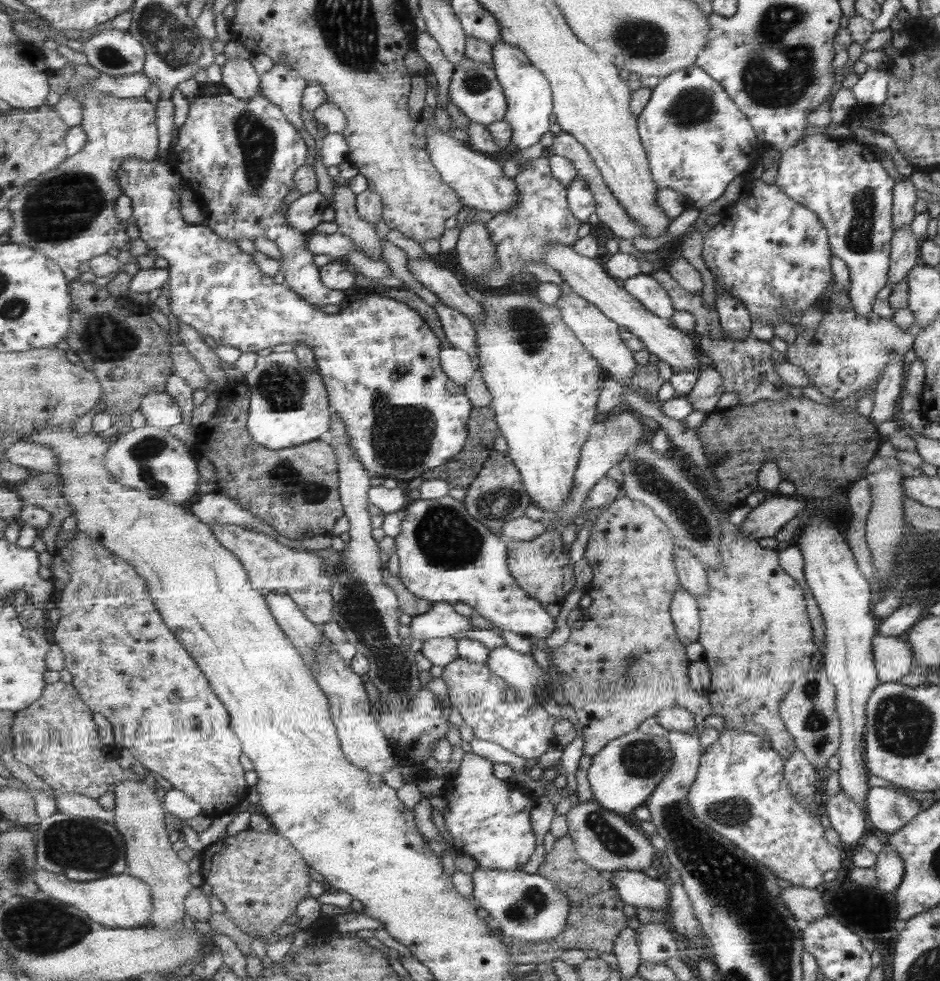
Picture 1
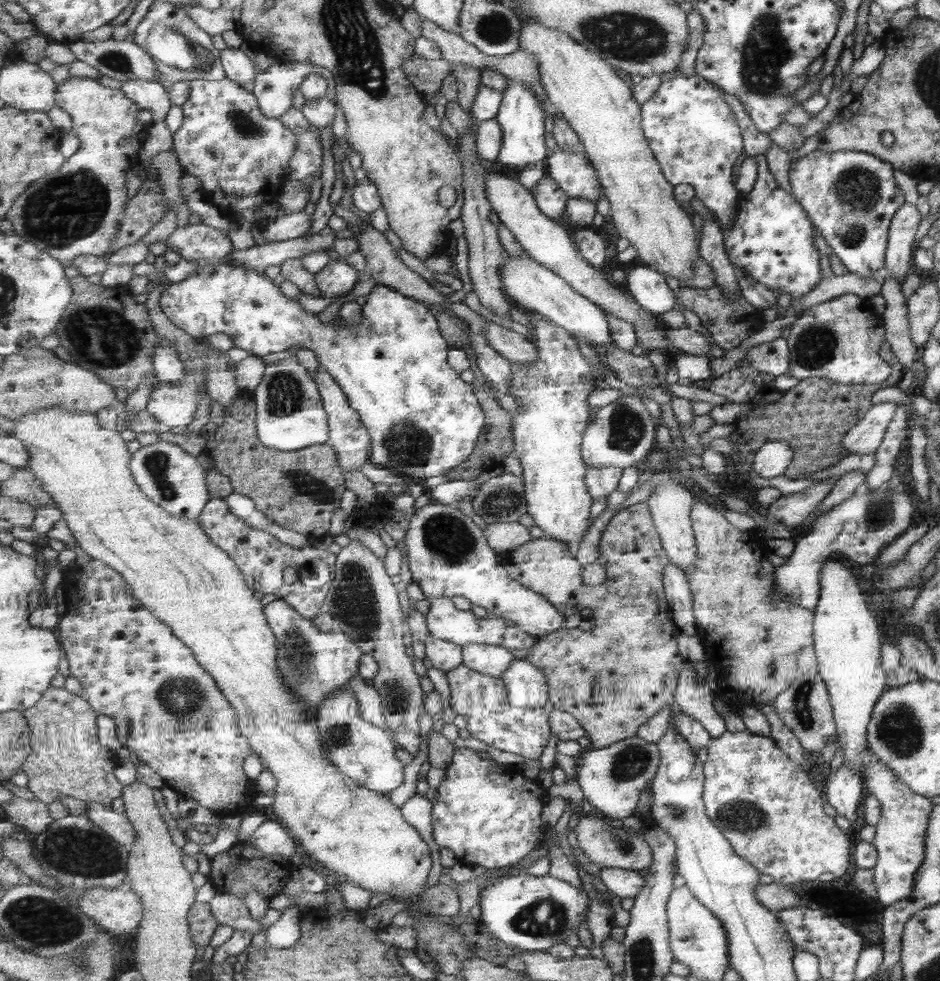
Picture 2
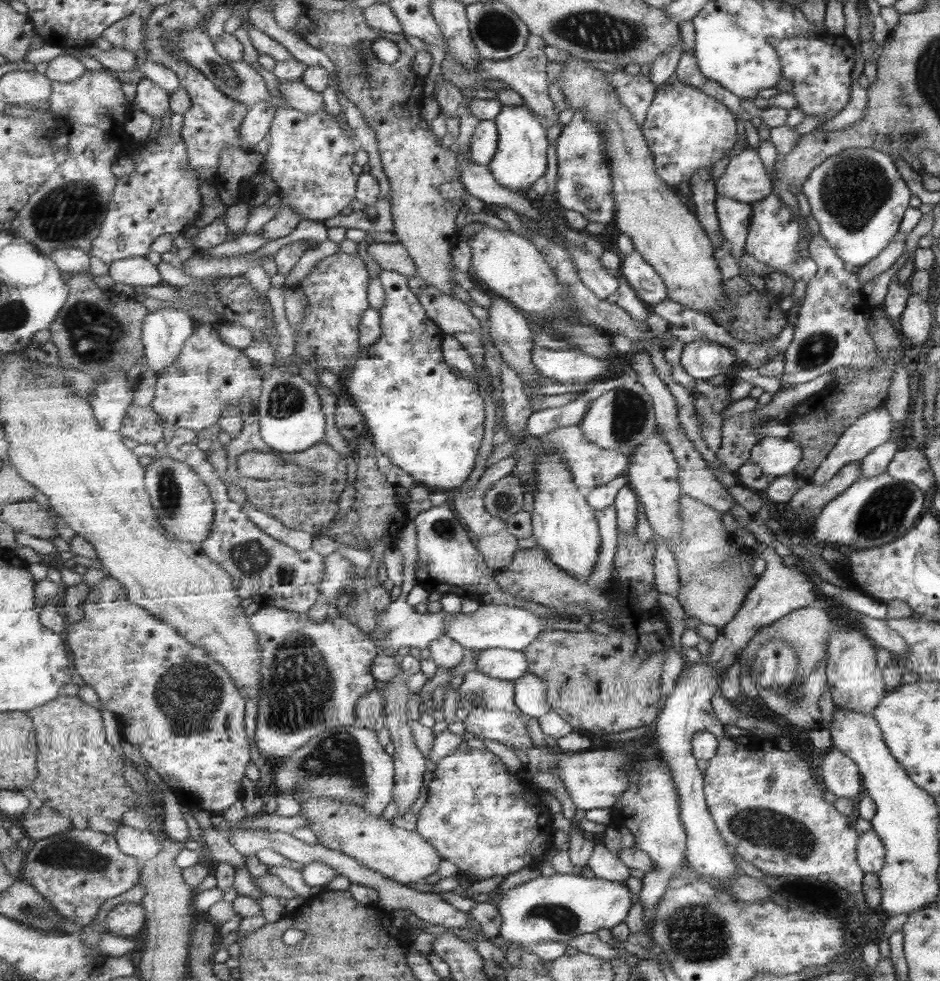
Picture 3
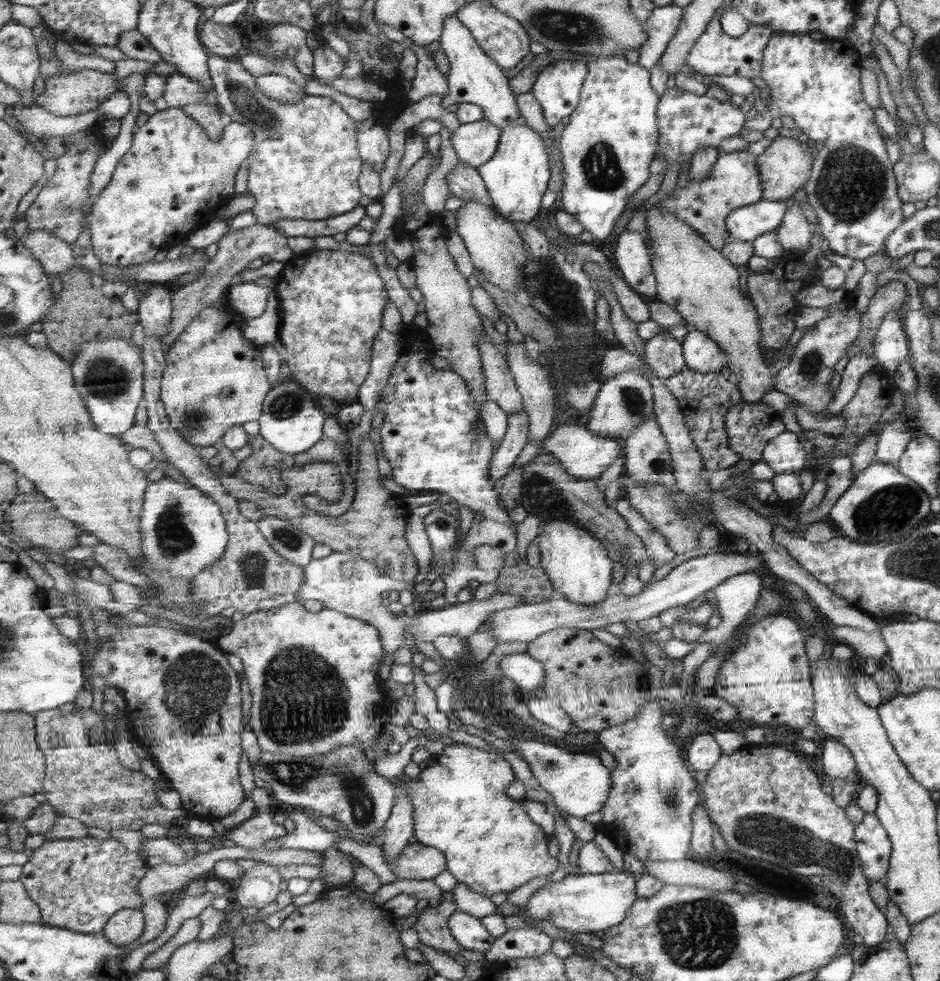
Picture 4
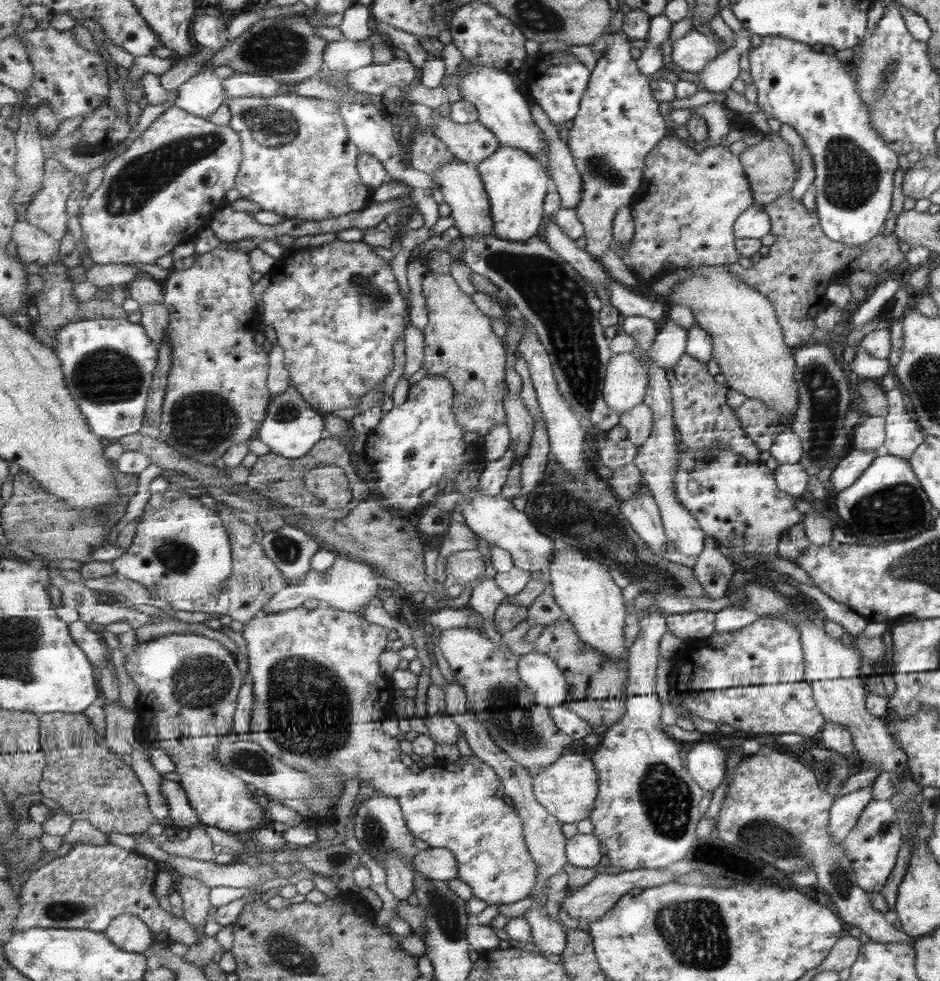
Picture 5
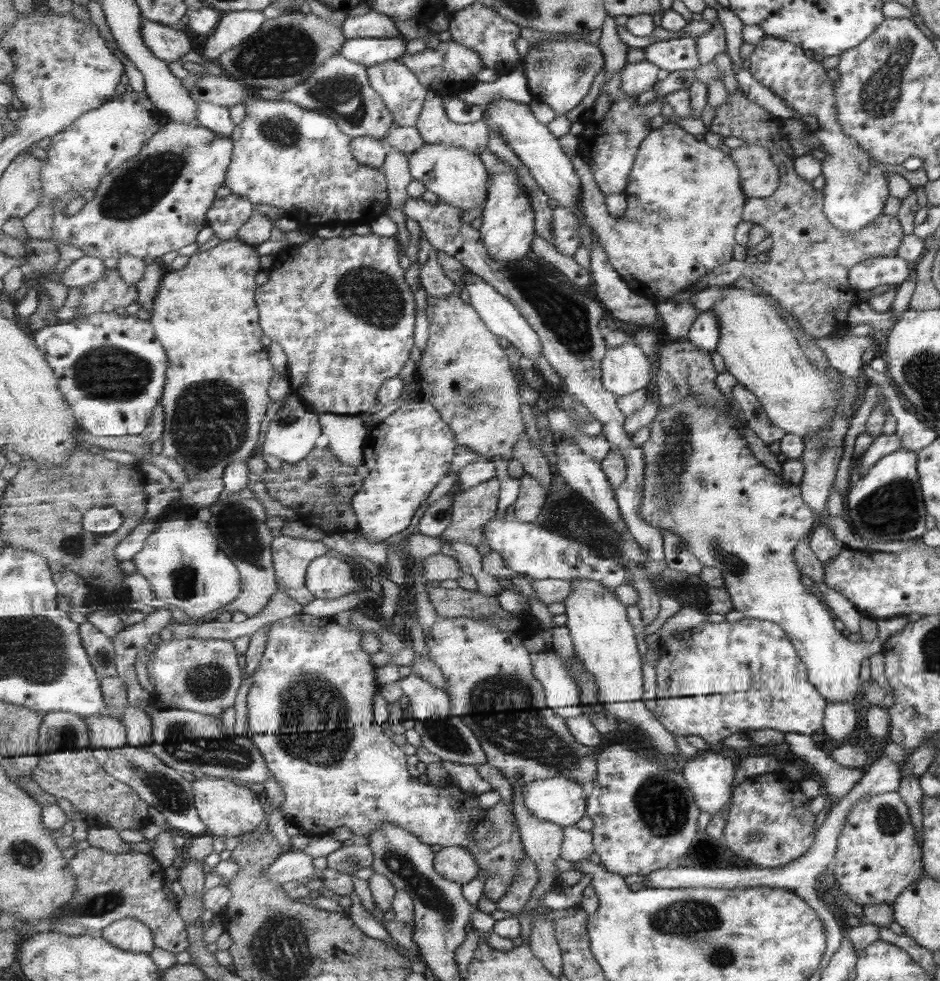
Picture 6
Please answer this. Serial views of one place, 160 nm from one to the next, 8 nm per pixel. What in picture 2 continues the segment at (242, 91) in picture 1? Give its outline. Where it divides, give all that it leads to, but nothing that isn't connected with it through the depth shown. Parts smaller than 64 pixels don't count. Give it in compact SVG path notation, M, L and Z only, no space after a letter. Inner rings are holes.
M226 47L222 51L222 64L227 79L234 80L242 87L253 89L259 71L255 68L253 60L243 50Z

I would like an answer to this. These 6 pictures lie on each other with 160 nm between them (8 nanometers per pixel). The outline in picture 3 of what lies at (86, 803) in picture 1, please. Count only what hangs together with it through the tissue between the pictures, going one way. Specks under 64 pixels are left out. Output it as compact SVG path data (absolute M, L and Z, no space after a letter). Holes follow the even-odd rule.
M117 822L116 840L121 851L138 858L143 865L163 848L161 841L150 831L137 830L123 822Z

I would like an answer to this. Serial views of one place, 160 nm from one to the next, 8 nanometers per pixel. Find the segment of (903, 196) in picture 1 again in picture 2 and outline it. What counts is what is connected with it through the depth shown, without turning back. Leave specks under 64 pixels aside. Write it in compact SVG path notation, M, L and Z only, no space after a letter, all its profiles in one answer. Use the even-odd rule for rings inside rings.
M907 203L897 210L890 222L882 273L891 275L899 284L909 270L915 248L913 236L921 218L915 205Z

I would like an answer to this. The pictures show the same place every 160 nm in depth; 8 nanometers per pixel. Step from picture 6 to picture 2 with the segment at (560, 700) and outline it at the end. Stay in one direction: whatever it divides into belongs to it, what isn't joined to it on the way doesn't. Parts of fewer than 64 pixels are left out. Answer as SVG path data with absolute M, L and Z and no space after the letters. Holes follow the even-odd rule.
M470 644L463 647L464 664L473 670L501 677L517 659L508 648L499 645Z

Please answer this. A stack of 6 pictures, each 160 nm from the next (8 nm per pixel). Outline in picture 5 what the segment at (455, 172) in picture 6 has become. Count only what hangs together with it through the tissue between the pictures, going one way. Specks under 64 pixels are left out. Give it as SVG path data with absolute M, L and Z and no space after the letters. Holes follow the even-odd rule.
M454 160L440 168L433 176L438 188L446 196L446 203L451 208L451 215L454 218L454 226L464 236L493 236L494 218L492 215L492 204L487 194L486 183L482 181L482 174L478 171L477 165Z

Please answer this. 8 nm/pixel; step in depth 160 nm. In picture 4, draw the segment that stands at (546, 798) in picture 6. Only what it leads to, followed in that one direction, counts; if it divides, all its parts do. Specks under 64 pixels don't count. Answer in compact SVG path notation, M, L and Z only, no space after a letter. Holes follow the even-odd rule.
M517 740L516 751L526 760L542 788L551 794L554 805L567 816L584 819L589 814L603 811L613 790L613 775L601 758L575 754L546 740Z

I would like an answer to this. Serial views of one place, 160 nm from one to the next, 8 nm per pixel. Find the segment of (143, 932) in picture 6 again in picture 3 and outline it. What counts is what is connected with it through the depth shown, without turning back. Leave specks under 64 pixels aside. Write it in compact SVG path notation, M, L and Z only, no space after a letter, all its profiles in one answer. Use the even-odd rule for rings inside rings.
M123 902L109 911L105 922L109 933L135 937L146 928L146 910L142 904Z

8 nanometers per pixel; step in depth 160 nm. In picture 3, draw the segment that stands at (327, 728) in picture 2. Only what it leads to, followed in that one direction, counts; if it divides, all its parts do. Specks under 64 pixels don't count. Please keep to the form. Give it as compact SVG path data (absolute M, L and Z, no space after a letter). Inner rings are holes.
M355 724L347 728L325 730L325 732L318 734L317 737L313 737L305 746L301 749L294 750L288 757L283 758L280 762L275 763L275 778L278 792L281 795L293 795L294 797L302 798L333 798L337 802L351 803L351 806L359 806L359 808L365 808L369 814L373 816L382 816L383 811L387 808L387 804L393 801L394 790L396 787L396 766L394 755L389 756L387 750L379 742L379 733L376 730L368 729L366 726Z

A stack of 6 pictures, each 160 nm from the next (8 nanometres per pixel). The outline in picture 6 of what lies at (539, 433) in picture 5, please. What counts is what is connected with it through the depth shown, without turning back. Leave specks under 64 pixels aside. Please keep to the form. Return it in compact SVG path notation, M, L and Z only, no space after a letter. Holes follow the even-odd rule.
M531 474L520 478L521 494L515 504L515 518L521 522L534 522L538 520L539 513L547 500L546 488Z

